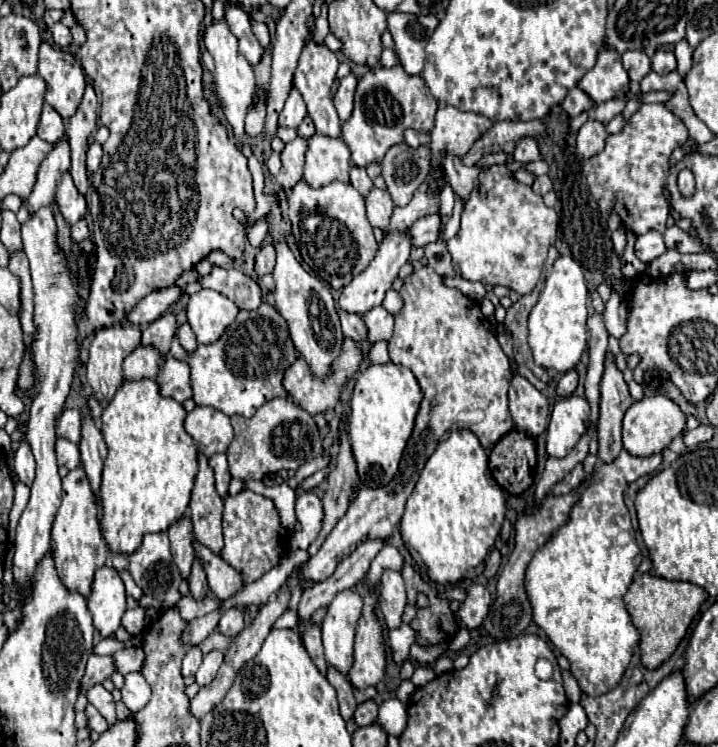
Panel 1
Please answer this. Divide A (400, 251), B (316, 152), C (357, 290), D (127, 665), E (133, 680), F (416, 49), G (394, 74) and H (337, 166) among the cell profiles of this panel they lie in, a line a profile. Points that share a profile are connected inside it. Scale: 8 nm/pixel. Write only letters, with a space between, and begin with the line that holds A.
A C
B H
D
E
F
G

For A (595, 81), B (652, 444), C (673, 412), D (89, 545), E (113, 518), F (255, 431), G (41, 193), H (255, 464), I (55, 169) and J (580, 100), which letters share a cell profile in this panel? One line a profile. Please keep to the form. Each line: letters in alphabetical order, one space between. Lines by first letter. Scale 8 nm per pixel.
A
B C
D
E
F H
G I
J

